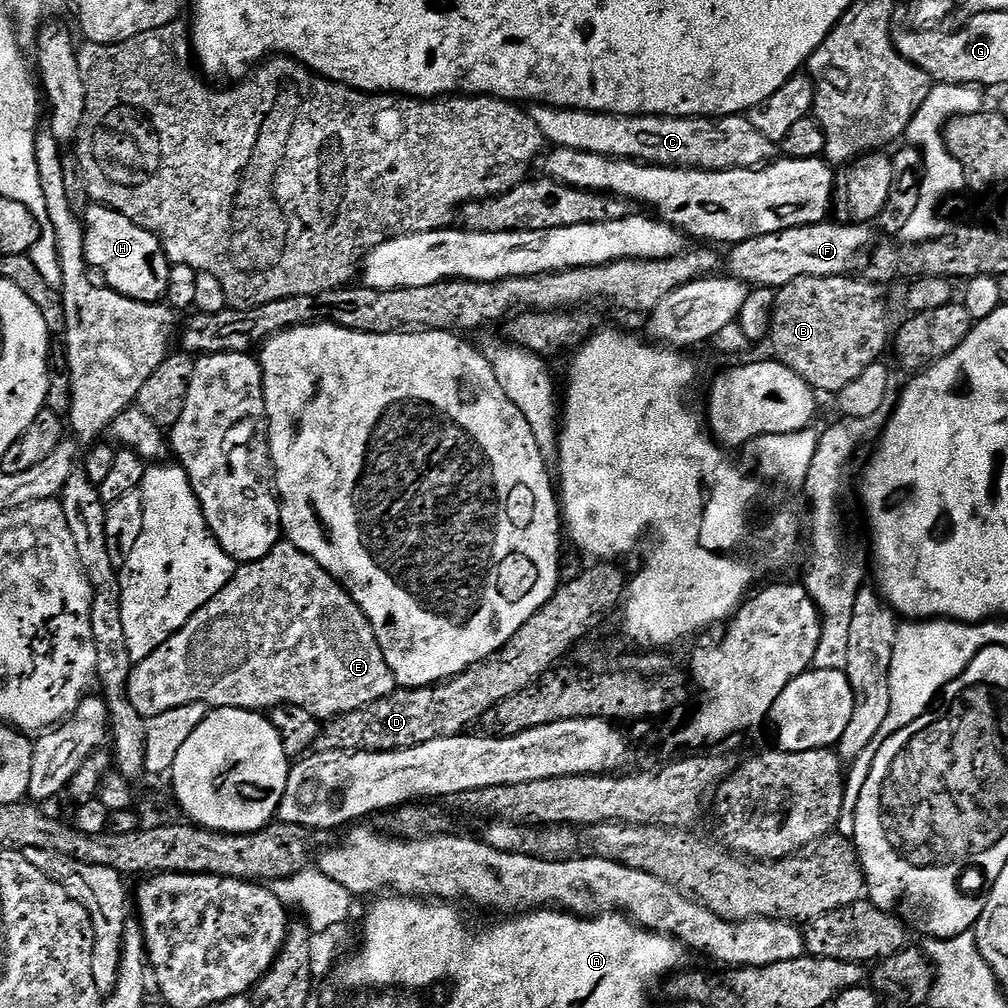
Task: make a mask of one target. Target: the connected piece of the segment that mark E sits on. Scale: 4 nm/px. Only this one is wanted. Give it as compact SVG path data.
M281 542L274 546L274 550L270 550L270 554L266 554L266 558L255 560L249 564L240 564L228 585L218 594L214 594L214 598L210 598L204 606L198 609L181 629L177 630L168 641L158 646L144 661L133 663L132 673L128 679L128 697L134 710L138 710L138 714L145 718L191 704L207 704L212 710L218 708L271 710L277 708L279 704L293 704L302 706L302 710L310 710L310 714L315 716L331 718L346 714L350 710L358 710L383 696L389 696L396 691L397 687L390 666L386 666L382 646L378 646L374 626L370 626L370 622L358 606L358 602L354 602L354 598L346 591L343 584L332 577L325 568L318 566L318 562L314 562L314 558L310 554L298 550L298 546Z

